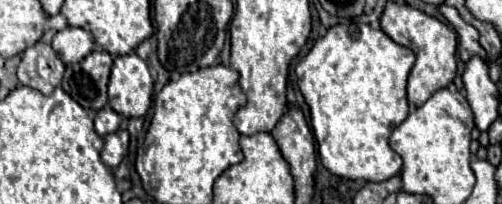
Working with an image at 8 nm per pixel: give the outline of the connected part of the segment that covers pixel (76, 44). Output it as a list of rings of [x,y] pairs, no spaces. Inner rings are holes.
[[[65,27],[55,33],[53,49],[63,63],[79,63],[95,49],[95,43],[89,31],[79,27]]]

